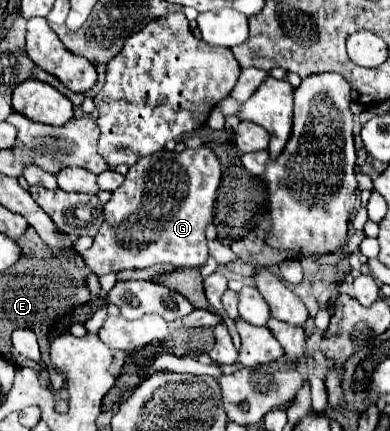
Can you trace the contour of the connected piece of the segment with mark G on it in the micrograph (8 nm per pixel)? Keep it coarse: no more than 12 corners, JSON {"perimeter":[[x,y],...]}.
{"perimeter":[[220,162],[130,166],[82,254],[96,276],[202,268]]}

